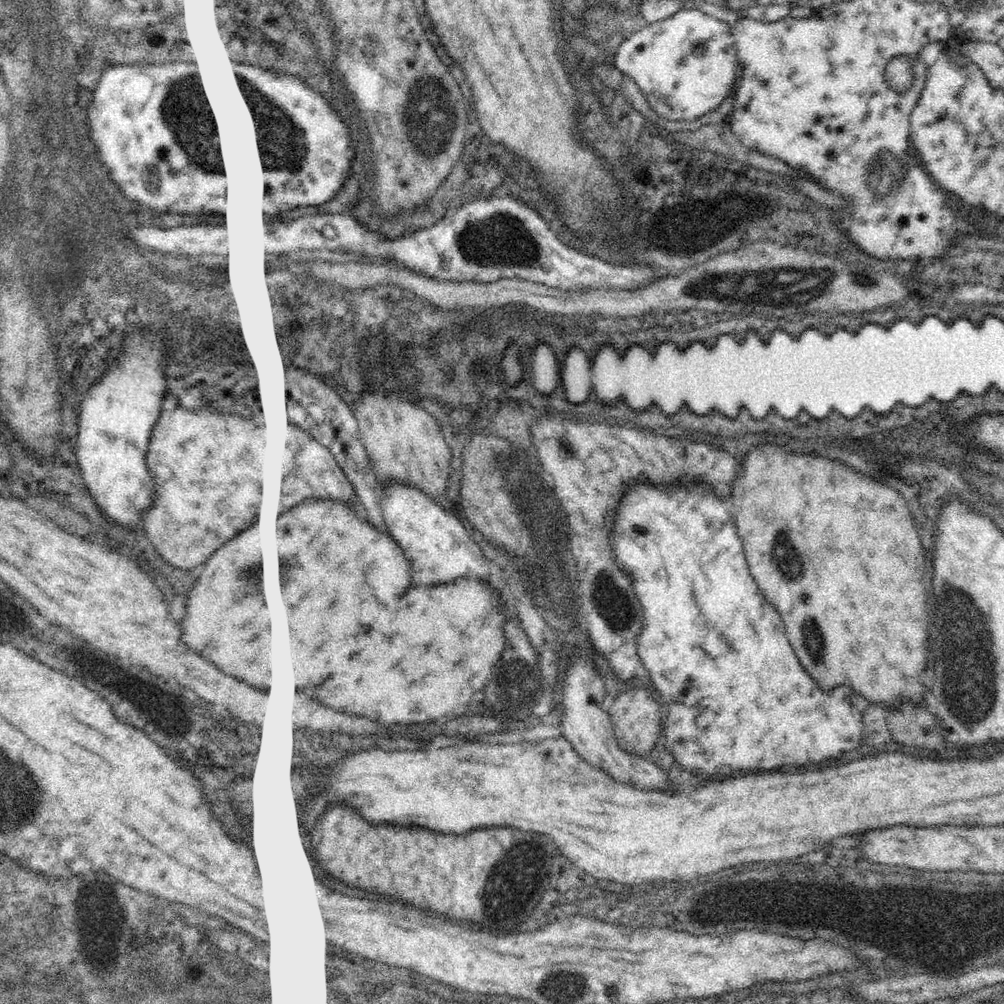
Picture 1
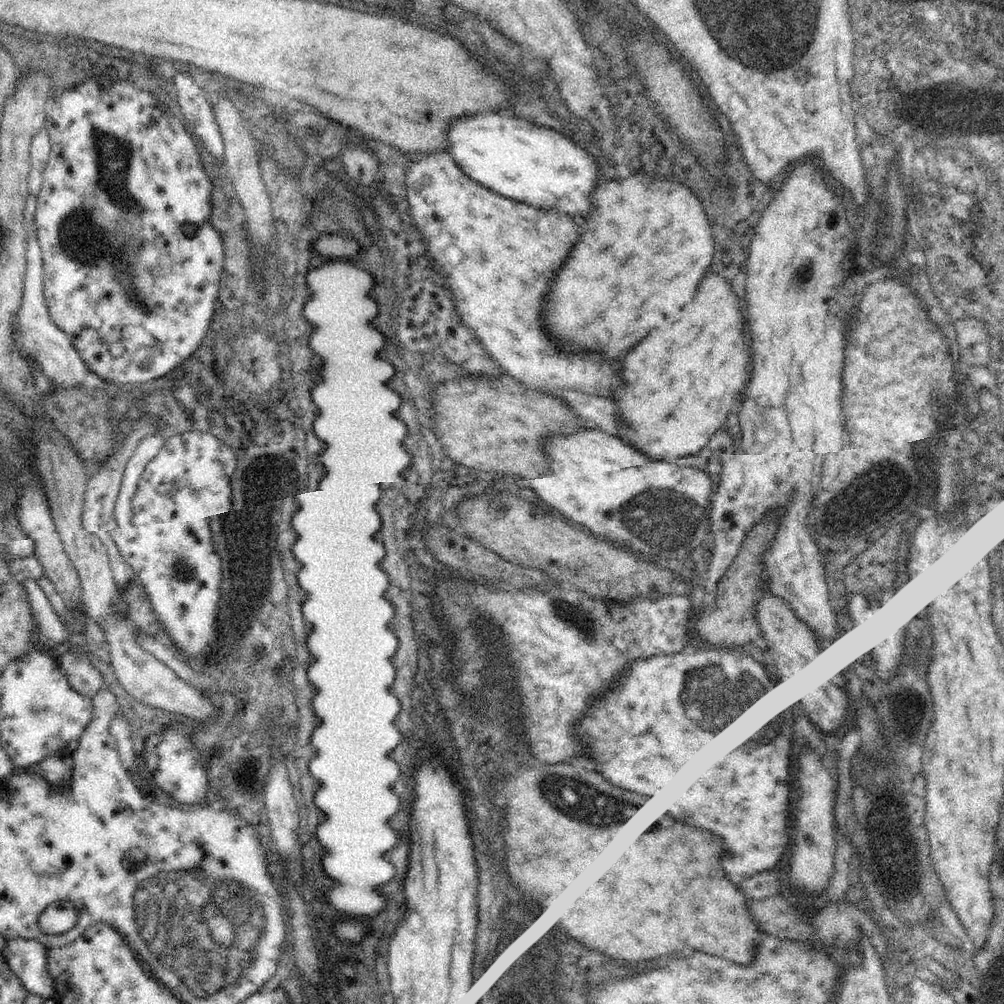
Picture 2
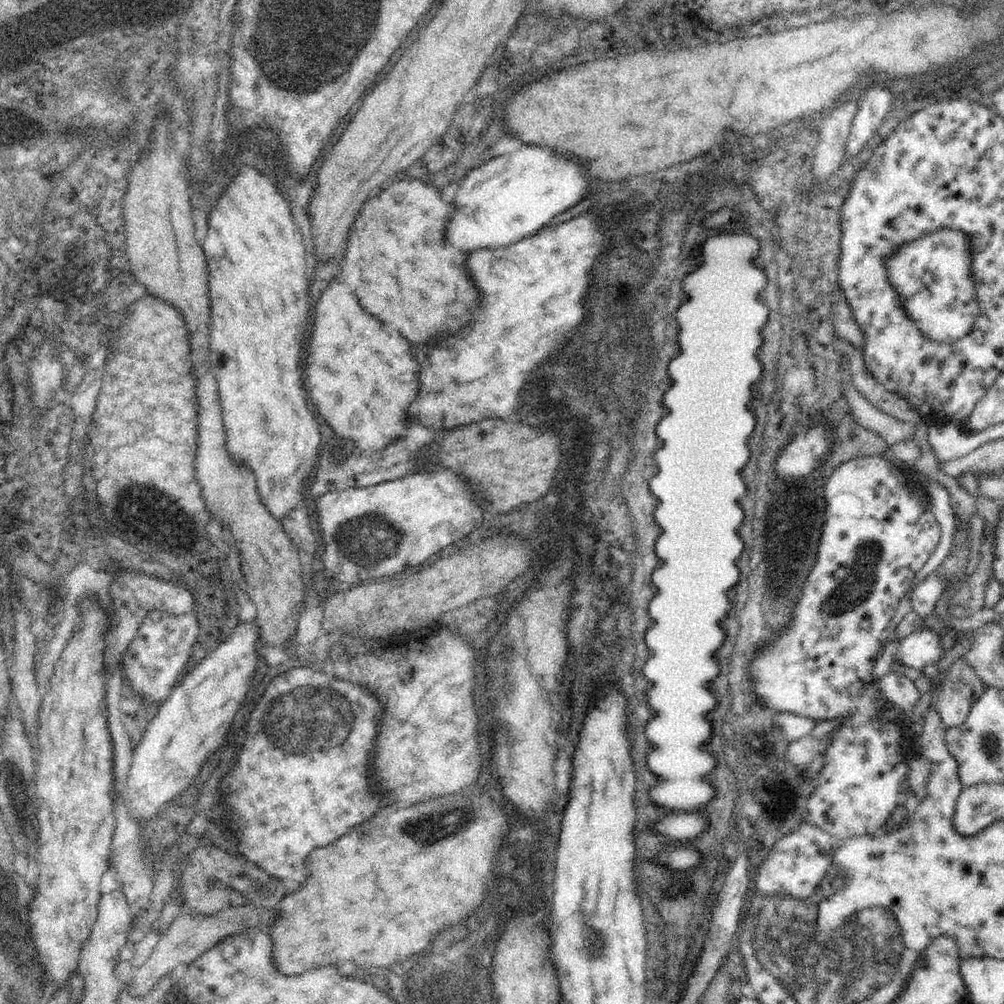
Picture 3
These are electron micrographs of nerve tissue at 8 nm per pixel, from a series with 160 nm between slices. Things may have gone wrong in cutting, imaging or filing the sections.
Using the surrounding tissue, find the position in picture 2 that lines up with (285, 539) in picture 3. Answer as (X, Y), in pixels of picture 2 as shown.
(752, 522)

